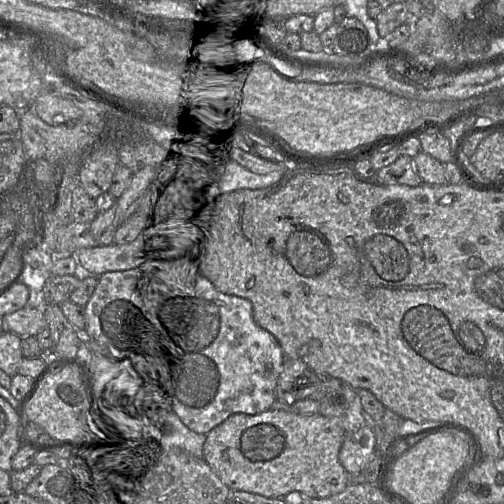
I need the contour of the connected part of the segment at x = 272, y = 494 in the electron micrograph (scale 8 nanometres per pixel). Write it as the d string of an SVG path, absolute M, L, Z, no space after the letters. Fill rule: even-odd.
M271 408L254 415L235 413L206 434L203 459L231 490L268 498L283 498L294 491L327 498L350 483L350 474L339 461L346 433L338 419L319 413L299 415Z

